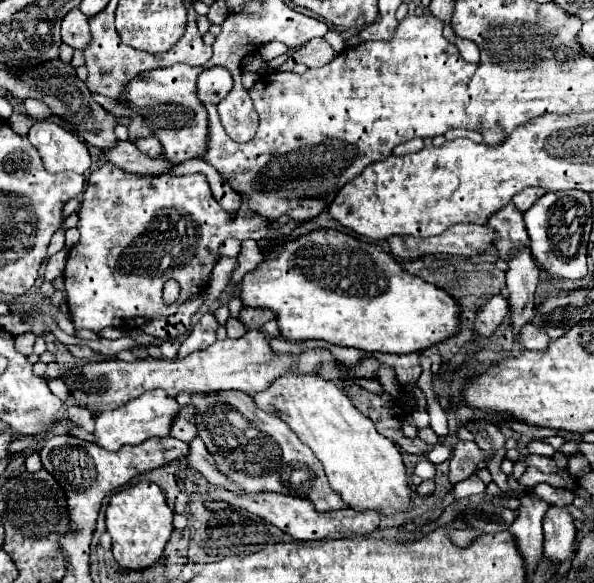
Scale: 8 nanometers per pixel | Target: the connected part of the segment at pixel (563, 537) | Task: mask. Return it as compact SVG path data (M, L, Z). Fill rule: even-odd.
M550 506L544 516L544 556L556 564L572 558L572 542L576 538L574 518L568 508Z

